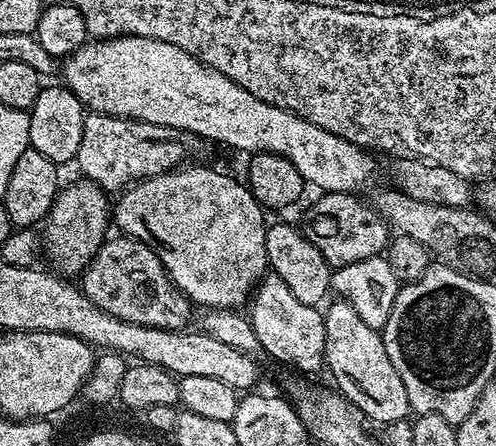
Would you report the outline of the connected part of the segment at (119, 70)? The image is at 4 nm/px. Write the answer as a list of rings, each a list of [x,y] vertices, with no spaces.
[[[119,35],[115,39],[87,41],[75,53],[64,56],[63,71],[64,67],[64,86],[73,91],[75,97],[79,97],[81,104],[90,112],[138,119],[141,123],[169,127],[174,133],[190,131],[193,135],[226,143],[237,151],[245,151],[244,153],[266,151],[282,155],[287,157],[287,161],[291,161],[291,165],[295,165],[295,169],[299,169],[299,177],[303,177],[305,184],[313,186],[314,183],[318,187],[316,190],[321,193],[361,193],[377,171],[377,163],[369,156],[372,154],[366,148],[335,133],[327,133],[327,129],[311,125],[311,121],[287,109],[279,109],[267,101],[259,101],[255,93],[247,93],[247,89],[231,81],[231,77],[199,62],[191,53],[179,49],[179,45],[171,45],[167,41],[138,35]]]

